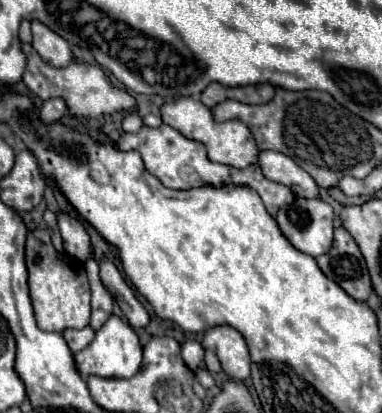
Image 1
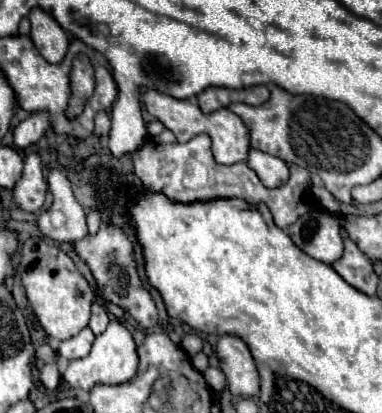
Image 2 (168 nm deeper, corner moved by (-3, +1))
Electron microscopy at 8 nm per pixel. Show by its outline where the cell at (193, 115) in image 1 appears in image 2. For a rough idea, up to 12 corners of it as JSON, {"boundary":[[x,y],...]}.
{"boundary":[[139,88],[151,116],[179,142],[211,138],[219,164],[245,162],[249,134],[231,110]]}

